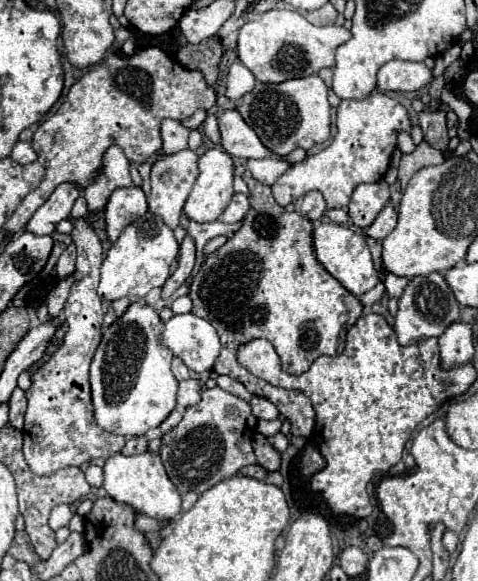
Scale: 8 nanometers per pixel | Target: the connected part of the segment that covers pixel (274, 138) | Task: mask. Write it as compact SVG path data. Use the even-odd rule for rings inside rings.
M318 75L290 79L278 85L256 83L254 89L242 97L238 111L246 119L246 123L250 123L262 143L270 147L270 151L278 155L288 155L298 145L310 149L330 137L328 91L328 85Z

